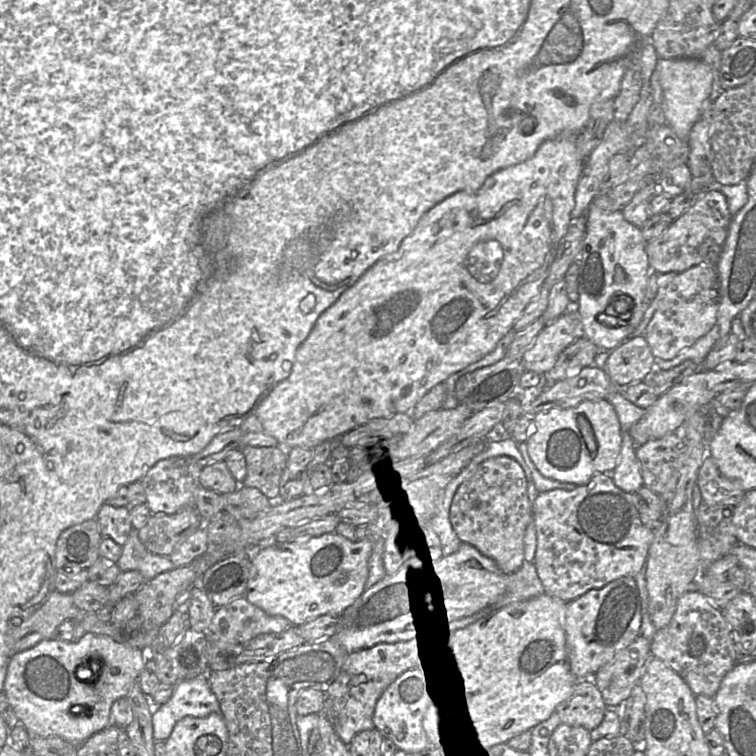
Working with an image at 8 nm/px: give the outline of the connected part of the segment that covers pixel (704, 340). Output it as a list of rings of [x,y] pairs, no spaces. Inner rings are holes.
[[[715,324],[711,330],[700,337],[694,344],[681,350],[673,359],[663,360],[655,358],[654,368],[660,370],[668,370],[685,360],[692,360],[698,367],[701,364],[715,343],[720,339],[719,327]]]

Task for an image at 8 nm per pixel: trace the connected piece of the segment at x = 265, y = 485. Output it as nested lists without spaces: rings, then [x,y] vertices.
[[[282,446],[239,447],[246,458],[247,473],[245,486],[259,489],[266,497],[273,499],[280,494],[280,479],[288,464],[287,450]]]

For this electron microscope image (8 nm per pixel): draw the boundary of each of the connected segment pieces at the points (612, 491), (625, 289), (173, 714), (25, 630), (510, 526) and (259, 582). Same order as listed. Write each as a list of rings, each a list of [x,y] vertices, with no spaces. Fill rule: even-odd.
[[[611,473],[597,474],[586,484],[573,490],[553,489],[539,492],[533,502],[533,521],[536,529],[534,565],[545,593],[570,602],[591,589],[602,588],[624,576],[635,576],[646,564],[654,531],[640,520],[636,493],[618,488]]]
[[[602,193],[596,196],[591,202],[587,210],[587,227],[583,241],[583,247],[578,258],[578,292],[577,301],[578,312],[580,315],[583,336],[594,343],[600,351],[610,352],[630,337],[633,331],[640,324],[648,304],[645,303],[645,292],[647,281],[650,273],[652,273],[646,253],[646,241],[639,227],[629,223],[623,216],[621,210],[608,211],[599,208],[594,204],[595,199],[600,197]],[[621,268],[626,275],[624,282],[618,282],[615,279],[615,271]],[[615,295],[626,295],[632,299],[632,307],[628,304],[623,307],[624,320],[613,318],[611,316],[610,303]]]
[[[200,674],[194,678],[181,680],[175,685],[170,699],[162,705],[153,705],[153,708],[152,721],[155,741],[166,741],[171,735],[176,723],[186,716],[202,718],[213,712],[221,712],[220,703],[210,688],[206,674]]]
[[[53,590],[43,605],[12,633],[11,654],[29,648],[45,639],[51,639],[56,628],[67,619],[78,616],[71,594]]]
[[[509,456],[485,460],[475,474],[457,489],[450,508],[450,523],[459,540],[470,544],[481,554],[495,561],[505,574],[512,574],[524,562],[524,534],[532,520],[531,500],[527,480],[520,464]]]
[[[336,531],[311,537],[304,543],[275,543],[259,547],[251,553],[251,569],[245,593],[246,599],[270,615],[287,618],[291,625],[301,626],[321,615],[340,617],[365,591],[368,560],[372,543],[368,538],[351,541]]]

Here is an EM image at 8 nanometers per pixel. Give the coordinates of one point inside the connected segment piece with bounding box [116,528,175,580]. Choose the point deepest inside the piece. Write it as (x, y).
(135, 556)

